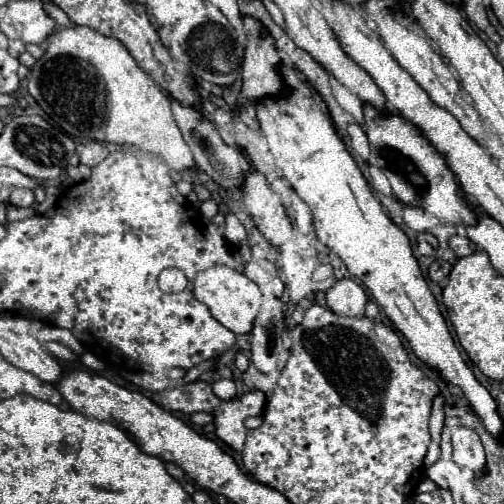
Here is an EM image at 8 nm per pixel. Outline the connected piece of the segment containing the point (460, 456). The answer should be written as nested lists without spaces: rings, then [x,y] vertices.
[[[457,425],[451,431],[451,443],[453,443],[453,461],[459,467],[469,467],[473,471],[479,471],[485,463],[485,453],[479,435],[467,427]]]

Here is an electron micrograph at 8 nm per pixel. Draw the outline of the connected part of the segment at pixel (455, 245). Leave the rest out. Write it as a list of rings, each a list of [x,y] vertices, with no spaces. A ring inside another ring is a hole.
[[[455,233],[451,239],[449,239],[449,247],[455,251],[455,255],[469,255],[469,253],[473,253],[475,249],[477,249],[477,245],[469,239],[469,237],[465,237],[463,233]]]

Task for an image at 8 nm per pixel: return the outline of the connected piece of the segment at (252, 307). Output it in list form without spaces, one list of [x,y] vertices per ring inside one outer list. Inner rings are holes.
[[[217,265],[217,267],[211,267],[211,269],[197,275],[193,293],[195,293],[195,297],[199,301],[203,301],[209,307],[211,315],[223,327],[233,331],[235,335],[247,335],[247,333],[253,331],[255,319],[257,319],[257,315],[261,311],[263,293],[261,293],[259,285],[255,281],[251,281],[247,275],[243,275],[239,271],[233,271],[233,269],[225,267],[225,265]]]

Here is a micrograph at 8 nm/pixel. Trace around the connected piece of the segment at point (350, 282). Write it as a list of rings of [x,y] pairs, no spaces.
[[[339,279],[327,289],[327,305],[335,313],[363,315],[365,301],[367,293],[355,279]]]

